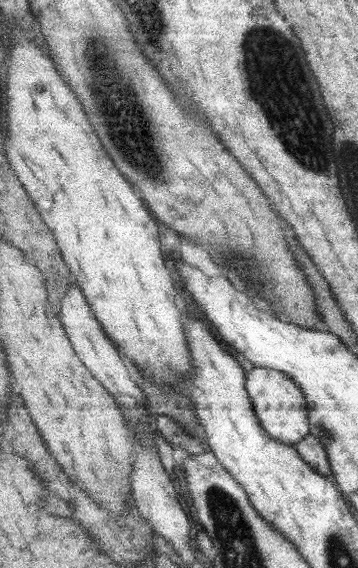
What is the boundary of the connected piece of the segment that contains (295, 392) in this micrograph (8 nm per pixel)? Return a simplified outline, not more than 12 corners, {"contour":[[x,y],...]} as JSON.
{"contour":[[247,371],[255,413],[271,437],[310,434],[305,394],[287,373]]}

